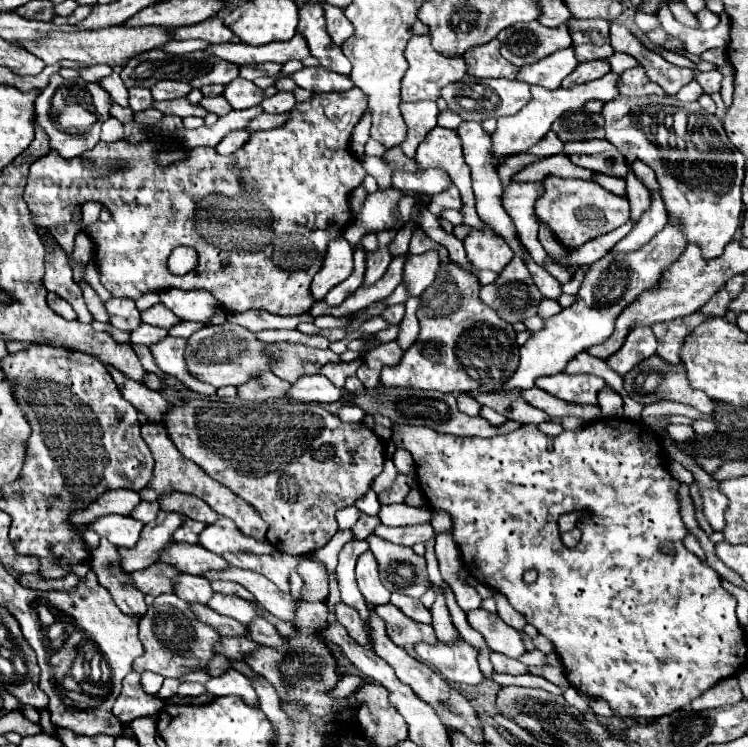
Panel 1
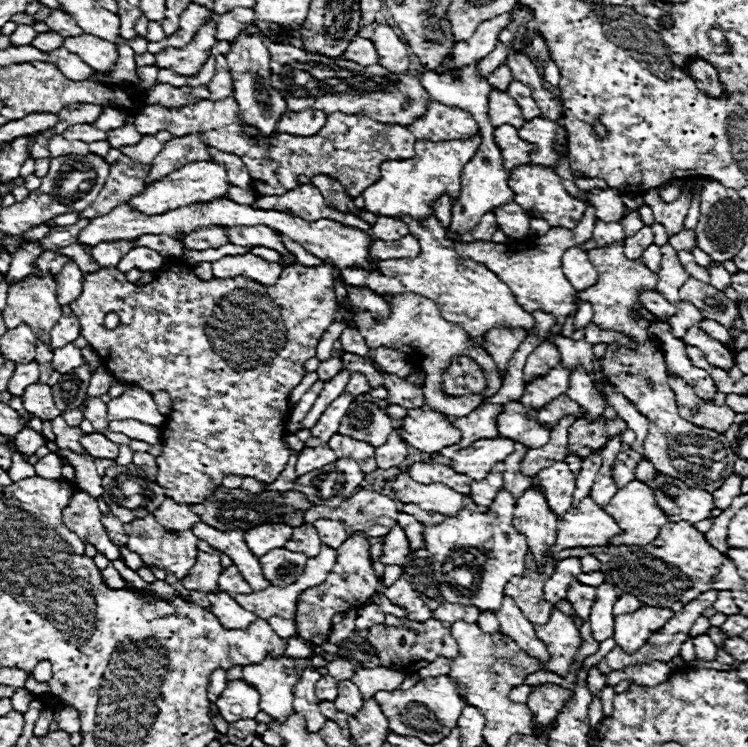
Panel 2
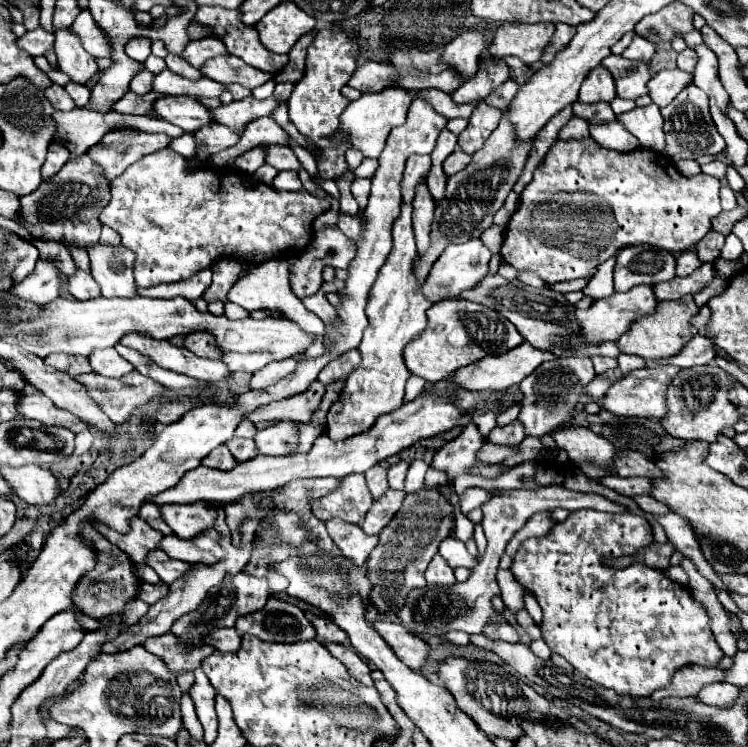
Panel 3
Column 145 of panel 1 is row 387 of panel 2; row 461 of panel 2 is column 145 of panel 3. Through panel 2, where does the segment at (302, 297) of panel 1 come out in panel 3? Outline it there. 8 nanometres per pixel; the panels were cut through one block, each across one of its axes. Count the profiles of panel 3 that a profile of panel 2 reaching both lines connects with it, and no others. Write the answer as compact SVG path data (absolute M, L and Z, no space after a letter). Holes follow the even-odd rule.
M172 148L148 154L128 166L124 174L110 182L110 194L110 204L102 210L100 222L116 230L122 238L122 246L128 246L128 250L136 254L134 280L138 288L180 282L212 266L218 258L238 258L244 264L260 264L270 258L296 254L312 240L312 220L330 210L328 200L318 198L304 188L298 192L276 190L262 182L248 180L246 174L238 170L192 170L188 160Z

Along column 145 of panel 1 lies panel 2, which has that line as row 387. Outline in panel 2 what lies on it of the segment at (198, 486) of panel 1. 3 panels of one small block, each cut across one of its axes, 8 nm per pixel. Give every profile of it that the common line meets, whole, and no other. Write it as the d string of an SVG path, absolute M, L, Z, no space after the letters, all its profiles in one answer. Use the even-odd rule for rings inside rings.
M418 294L384 296L384 298L392 304L390 318L386 322L382 322L382 324L376 324L368 312L360 312L360 314L356 314L358 328L360 328L364 340L366 340L366 344L370 348L380 348L380 346L396 348L396 350L402 350L404 354L408 354L410 360L422 362L422 370L426 372L426 380L422 384L422 390L424 390L424 396L426 396L426 402L430 404L430 408L434 408L438 412L444 412L448 416L454 416L454 418L462 418L462 416L468 416L472 410L476 410L484 398L488 398L488 396L492 396L492 394L496 394L500 390L502 380L498 376L498 368L496 368L494 360L490 358L490 354L484 348L468 346L468 342L466 342L468 334L458 324L446 322L440 316L440 310L432 300L428 300L424 296L418 296ZM462 354L476 360L482 366L482 370L486 372L486 376L488 376L488 388L486 388L486 392L482 396L450 398L450 396L444 396L442 390L440 390L444 368L450 364L452 356L462 356Z

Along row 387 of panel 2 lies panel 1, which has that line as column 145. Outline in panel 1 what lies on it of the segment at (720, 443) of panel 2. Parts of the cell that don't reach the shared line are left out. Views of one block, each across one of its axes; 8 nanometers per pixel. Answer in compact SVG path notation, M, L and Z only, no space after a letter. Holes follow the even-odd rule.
M162 594L154 600L154 604L140 620L140 640L144 646L144 654L136 658L134 670L150 670L164 678L180 678L190 670L208 666L216 654L214 646L220 638L222 636L212 626L200 622L194 616L192 606L188 602L184 602L176 594Z

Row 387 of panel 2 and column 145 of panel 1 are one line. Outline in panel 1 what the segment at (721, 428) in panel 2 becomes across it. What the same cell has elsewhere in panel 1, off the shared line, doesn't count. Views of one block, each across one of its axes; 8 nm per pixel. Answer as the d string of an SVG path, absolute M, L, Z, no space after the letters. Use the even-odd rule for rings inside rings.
M142 672L142 688L148 692L148 694L158 694L160 686L162 686L162 676L160 674L154 674L154 672Z

